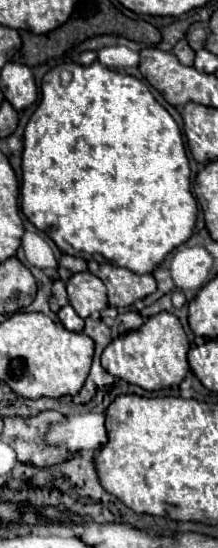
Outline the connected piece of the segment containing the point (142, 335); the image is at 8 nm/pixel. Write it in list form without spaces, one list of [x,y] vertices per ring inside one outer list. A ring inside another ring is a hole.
[[[162,311],[150,317],[140,329],[124,333],[118,339],[114,339],[102,353],[102,367],[110,375],[132,385],[138,385],[146,391],[160,391],[172,385],[180,385],[182,379],[186,377],[190,369],[186,359],[188,347],[190,343],[178,317],[174,317],[168,311]]]

